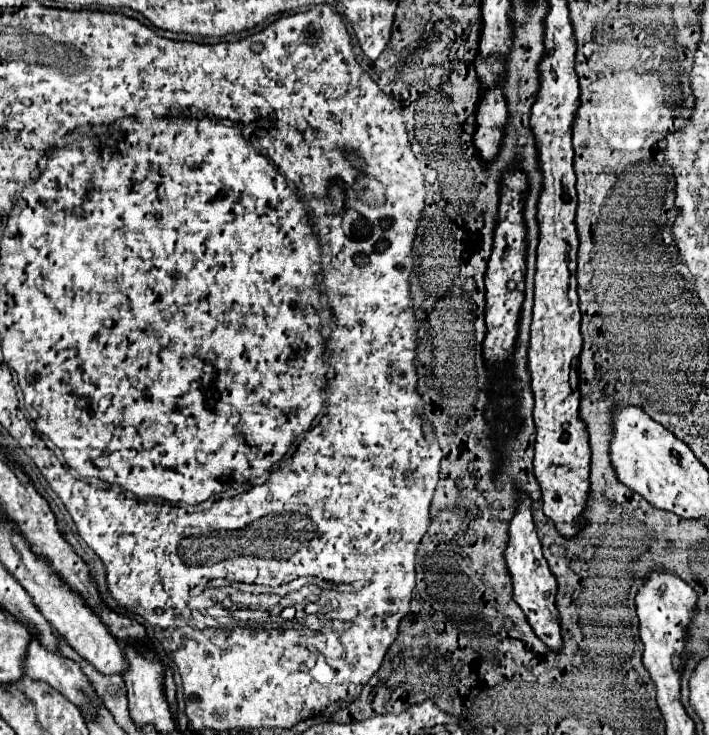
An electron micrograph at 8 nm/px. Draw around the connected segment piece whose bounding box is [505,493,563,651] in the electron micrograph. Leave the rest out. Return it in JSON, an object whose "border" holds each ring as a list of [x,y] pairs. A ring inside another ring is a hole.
{"border":[[[519,493],[519,509],[509,525],[509,543],[505,549],[505,563],[513,577],[513,599],[527,615],[529,625],[533,627],[535,635],[551,649],[561,649],[561,627],[559,627],[559,611],[555,605],[555,593],[557,593],[557,581],[553,573],[549,571],[549,565],[541,553],[541,541],[537,537],[537,529],[533,525],[531,515],[531,499],[525,493]]]}

